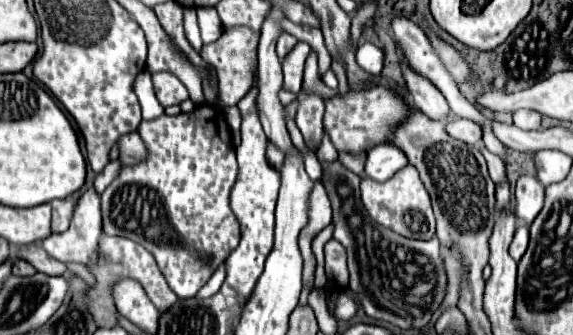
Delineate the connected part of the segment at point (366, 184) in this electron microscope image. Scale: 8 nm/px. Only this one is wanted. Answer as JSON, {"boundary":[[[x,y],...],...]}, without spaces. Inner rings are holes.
{"boundary":[[[404,166],[386,182],[370,182],[368,178],[362,178],[360,190],[362,190],[364,208],[378,224],[394,230],[404,238],[430,240],[434,236],[434,214],[430,206],[430,196],[418,176],[418,170],[414,170],[414,166]],[[406,214],[408,214],[408,226],[404,222]]]}

